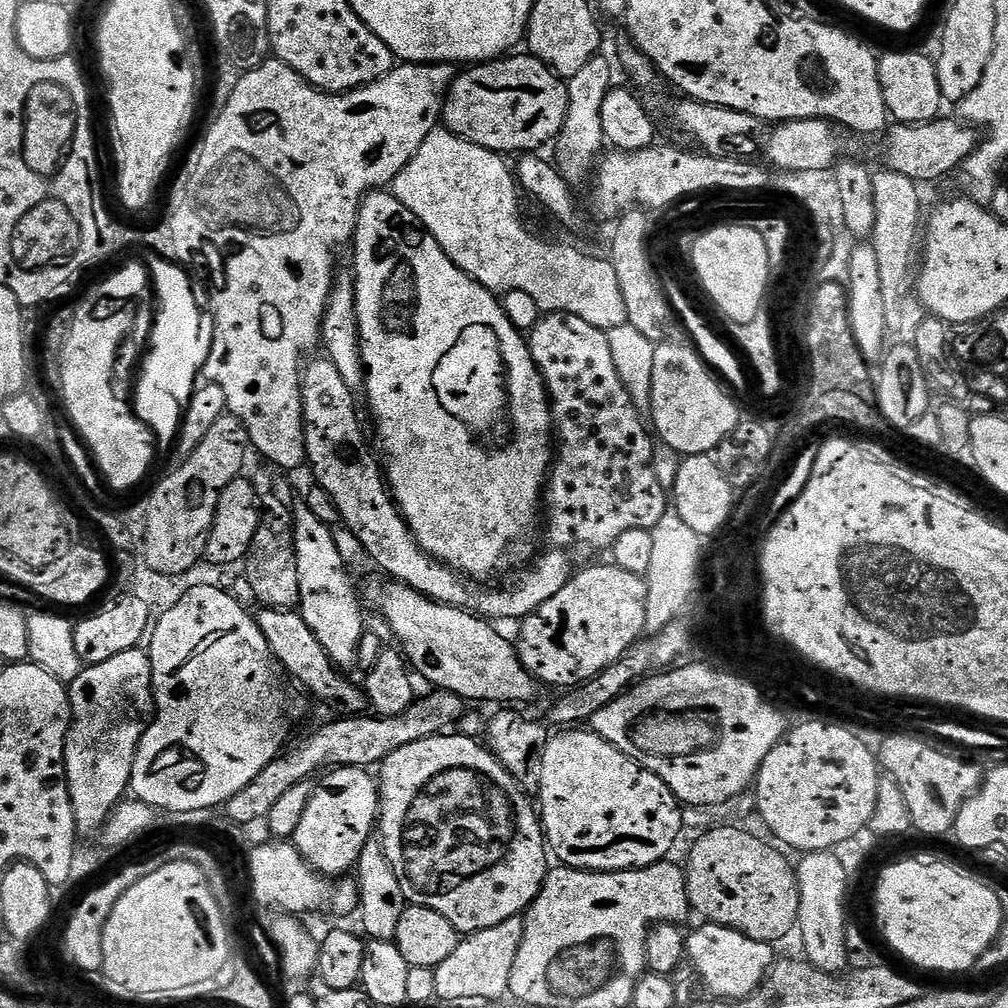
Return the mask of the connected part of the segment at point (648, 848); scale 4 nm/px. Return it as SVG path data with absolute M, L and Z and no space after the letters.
M560 730L549 739L546 746L546 754L542 754L542 778L538 789L538 811L540 822L544 825L544 839L550 849L551 855L556 856L561 865L566 868L581 868L587 872L625 872L635 868L645 868L651 864L658 864L671 853L674 846L674 838L678 838L680 831L686 827L682 805L676 795L668 789L666 782L658 778L650 770L646 770L638 762L631 760L622 750L618 750L606 738L602 738L596 732L585 730Z

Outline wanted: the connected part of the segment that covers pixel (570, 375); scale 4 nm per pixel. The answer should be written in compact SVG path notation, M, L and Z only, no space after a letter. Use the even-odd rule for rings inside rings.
M549 312L539 318L541 320L533 326L532 333L527 333L526 339L530 354L548 388L556 443L546 485L548 540L552 543L549 545L567 550L608 550L614 542L618 542L620 535L626 534L626 530L651 532L670 510L669 493L662 482L658 482L658 474L652 465L654 436L645 417L634 406L630 390L626 390L626 386L622 386L622 378L618 378L608 333L569 312Z

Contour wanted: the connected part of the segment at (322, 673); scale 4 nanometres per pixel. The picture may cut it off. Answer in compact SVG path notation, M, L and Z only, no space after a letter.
M261 607L255 613L256 625L262 630L274 658L283 666L285 673L296 680L308 692L313 692L318 699L337 708L340 714L356 714L369 707L368 697L363 687L351 684L345 673L337 668L336 663L322 648L322 642L314 638L310 626L301 618L299 611L280 611L276 608Z

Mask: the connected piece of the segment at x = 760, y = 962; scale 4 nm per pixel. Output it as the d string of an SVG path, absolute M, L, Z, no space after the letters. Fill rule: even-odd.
M704 922L701 925L686 936L686 956L695 968L695 975L701 976L711 995L721 1000L745 1000L753 996L774 963L773 945L721 924Z

